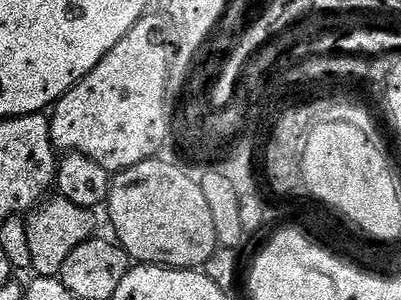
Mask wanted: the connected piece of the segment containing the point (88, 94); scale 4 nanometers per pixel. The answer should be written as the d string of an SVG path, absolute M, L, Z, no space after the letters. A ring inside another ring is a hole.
M145 17L131 27L50 111L52 146L98 161L102 169L119 173L145 163L174 131L174 115L168 112L168 51L160 44L160 23Z

